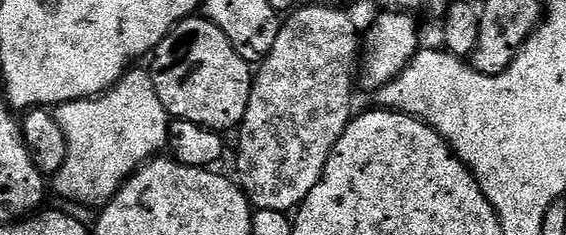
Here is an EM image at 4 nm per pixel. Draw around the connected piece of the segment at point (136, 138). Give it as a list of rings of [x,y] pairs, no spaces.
[[[136,67],[126,71],[125,76],[104,95],[76,99],[56,108],[57,124],[59,129],[63,129],[63,137],[67,137],[67,161],[63,161],[63,169],[52,176],[51,183],[52,186],[53,183],[57,186],[57,191],[63,198],[74,199],[77,203],[104,205],[117,194],[129,176],[136,173],[138,167],[145,166],[150,159],[160,156],[166,150],[171,117],[167,109],[163,109],[159,93],[155,93],[152,74],[146,68],[144,71],[143,68]]]

